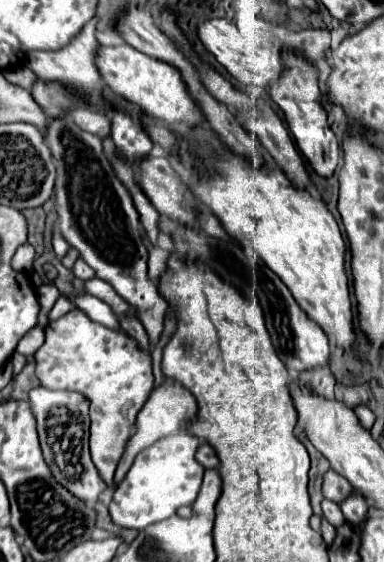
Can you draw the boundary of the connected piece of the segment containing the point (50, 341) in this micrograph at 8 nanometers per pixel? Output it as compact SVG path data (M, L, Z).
M70 311L58 321L52 321L46 327L46 341L44 329L34 327L20 339L16 351L22 355L36 353L36 375L44 387L66 391L76 389L90 399L92 461L106 485L112 485L126 439L132 435L134 419L154 387L152 357L128 335L114 333L90 321L84 311Z

